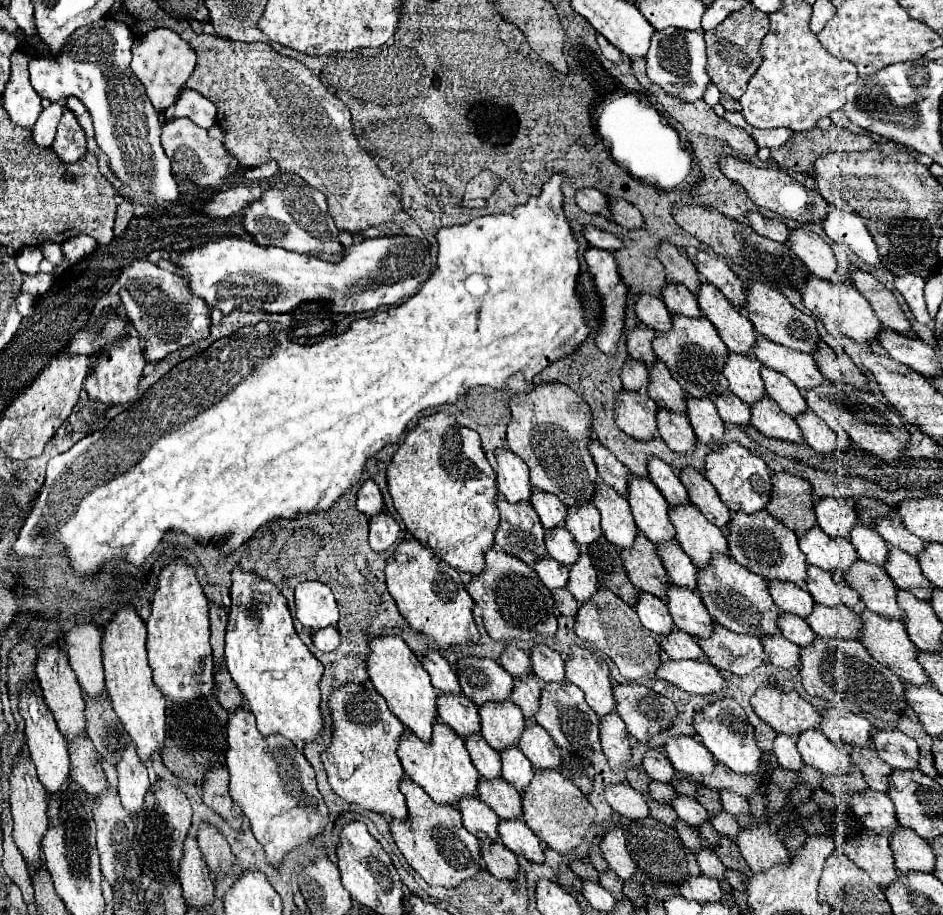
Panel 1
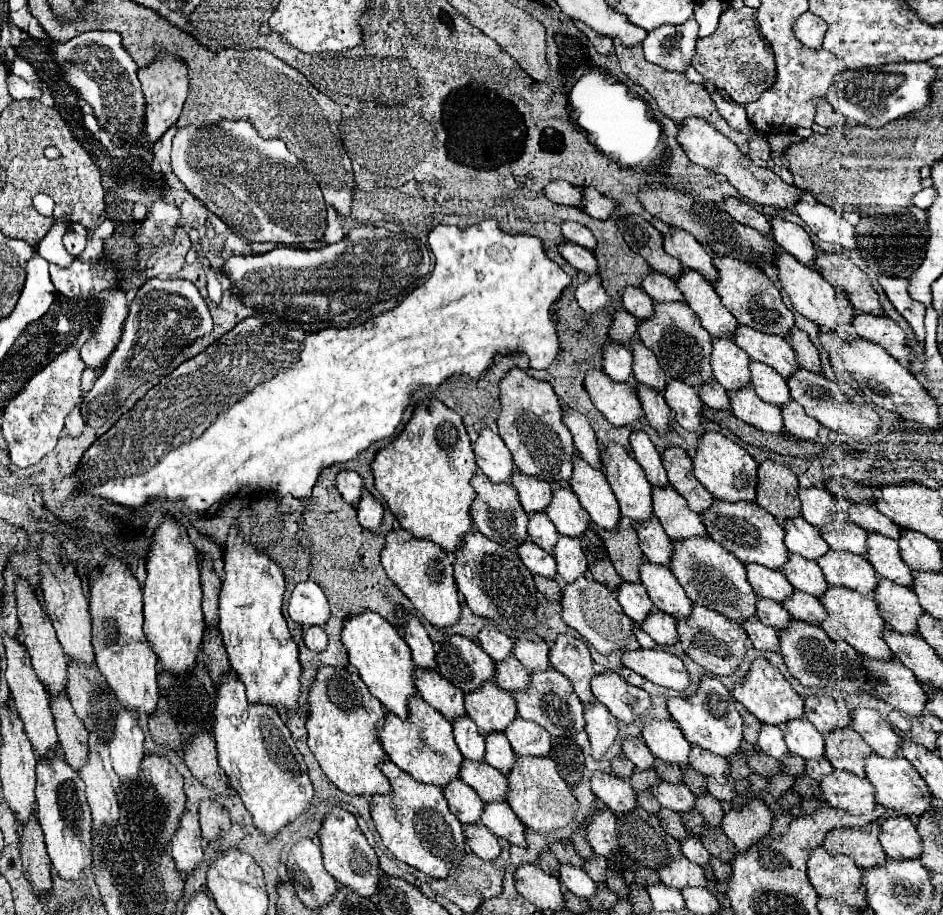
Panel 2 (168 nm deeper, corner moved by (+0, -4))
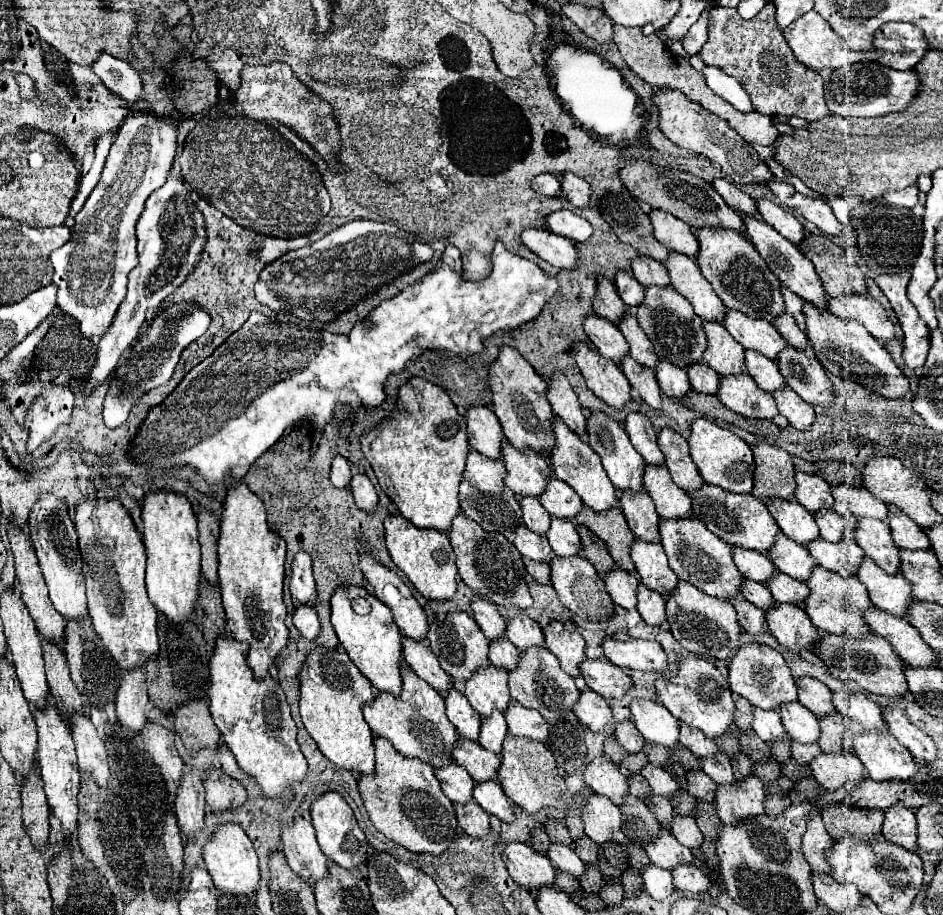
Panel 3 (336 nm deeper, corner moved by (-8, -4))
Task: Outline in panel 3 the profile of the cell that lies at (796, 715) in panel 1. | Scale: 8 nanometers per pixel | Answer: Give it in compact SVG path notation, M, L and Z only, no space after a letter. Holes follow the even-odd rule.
M744 644L738 648L728 666L728 682L732 692L744 696L752 706L762 710L778 710L786 702L798 700L798 686L786 666L782 654L764 644Z

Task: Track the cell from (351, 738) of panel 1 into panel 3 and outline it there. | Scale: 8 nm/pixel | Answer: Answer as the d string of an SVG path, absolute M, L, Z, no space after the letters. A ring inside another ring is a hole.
M316 648L308 654L300 684L300 716L322 754L338 768L350 770L356 776L374 774L374 734L362 716L362 706L372 702L376 694L368 678L352 666L346 650Z

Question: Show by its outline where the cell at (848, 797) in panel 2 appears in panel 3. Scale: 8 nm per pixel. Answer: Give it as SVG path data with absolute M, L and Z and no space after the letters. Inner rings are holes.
M854 752L820 754L818 758L812 760L810 768L814 772L816 782L830 792L836 792L838 788L846 788L846 786L850 786L848 790L854 790L866 778L864 764L856 758Z

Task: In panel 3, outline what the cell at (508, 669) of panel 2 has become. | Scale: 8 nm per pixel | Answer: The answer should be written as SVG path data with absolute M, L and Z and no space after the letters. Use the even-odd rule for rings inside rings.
M502 638L490 646L490 662L510 672L518 668L520 652L516 650L516 646L512 646L512 642L508 642L508 638Z

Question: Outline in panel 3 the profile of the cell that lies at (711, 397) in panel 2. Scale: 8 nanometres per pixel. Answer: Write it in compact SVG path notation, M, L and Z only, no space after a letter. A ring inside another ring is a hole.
M706 362L690 366L688 368L688 378L690 378L692 388L696 392L702 392L702 394L716 394L718 386L720 386L720 376Z

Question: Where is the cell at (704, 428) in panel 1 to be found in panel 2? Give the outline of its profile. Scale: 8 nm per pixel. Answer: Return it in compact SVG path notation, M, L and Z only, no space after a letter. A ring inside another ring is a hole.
M668 380L662 396L666 398L666 404L674 410L674 418L684 430L698 432L698 434L704 432L702 400L698 398L698 392L692 386L680 380Z

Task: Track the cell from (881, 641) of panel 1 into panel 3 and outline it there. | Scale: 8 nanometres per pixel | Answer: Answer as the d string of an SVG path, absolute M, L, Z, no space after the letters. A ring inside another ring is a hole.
M816 568L812 570L812 578L806 582L810 588L810 596L808 602L804 602L804 610L808 612L808 616L812 618L814 626L828 632L828 634L848 634L852 638L868 638L872 634L872 630L868 628L868 622L864 618L864 614L872 608L870 596L866 592L866 586L862 582L858 582L858 578L854 576L854 584L850 578L844 578L836 572L828 572L824 568Z

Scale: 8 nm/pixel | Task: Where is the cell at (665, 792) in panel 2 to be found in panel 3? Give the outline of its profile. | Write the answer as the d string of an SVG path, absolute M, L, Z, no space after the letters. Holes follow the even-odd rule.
M652 764L644 766L642 776L648 780L648 784L652 786L652 792L658 794L658 796L668 798L668 796L672 796L672 794L676 794L676 792L680 790L680 784L678 784L666 770L656 768L656 766L652 766Z

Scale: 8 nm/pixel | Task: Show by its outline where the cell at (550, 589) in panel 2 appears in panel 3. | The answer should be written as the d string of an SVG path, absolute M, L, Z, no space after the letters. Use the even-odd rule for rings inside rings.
M524 558L526 562L526 570L528 574L538 582L538 584L550 584L550 566L544 564L544 562L534 562L534 560L528 560Z

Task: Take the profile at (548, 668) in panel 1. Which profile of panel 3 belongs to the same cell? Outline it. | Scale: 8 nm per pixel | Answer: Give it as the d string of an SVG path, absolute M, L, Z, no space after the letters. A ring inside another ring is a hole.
M516 614L506 626L506 638L520 650L526 652L532 646L544 646L542 628L526 614Z

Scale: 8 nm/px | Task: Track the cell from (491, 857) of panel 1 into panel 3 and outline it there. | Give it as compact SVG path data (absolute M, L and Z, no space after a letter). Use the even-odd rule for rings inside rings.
M468 802L468 806L456 806L456 816L460 818L460 828L472 838L484 838L490 834L490 818L476 802Z

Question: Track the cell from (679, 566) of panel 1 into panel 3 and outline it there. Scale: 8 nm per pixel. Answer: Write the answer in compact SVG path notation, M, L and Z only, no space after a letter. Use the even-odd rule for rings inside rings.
M648 492L644 494L622 494L620 496L622 512L628 520L630 530L634 530L636 538L642 542L660 542L660 516Z

